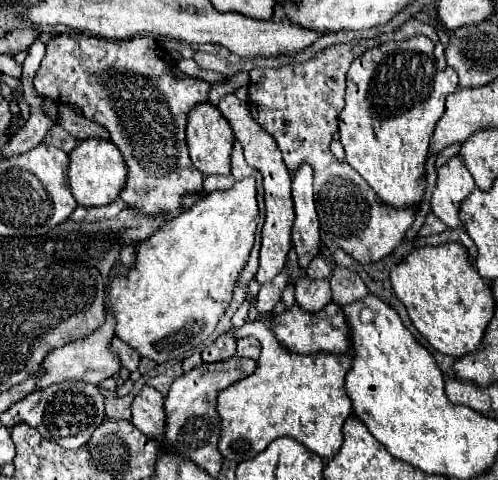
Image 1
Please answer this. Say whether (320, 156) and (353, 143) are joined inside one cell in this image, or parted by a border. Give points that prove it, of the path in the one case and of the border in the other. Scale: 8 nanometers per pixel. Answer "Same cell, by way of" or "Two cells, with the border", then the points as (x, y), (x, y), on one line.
Two cells, with the border (345, 161), (368, 182), (380, 200), (395, 207), (403, 206)

